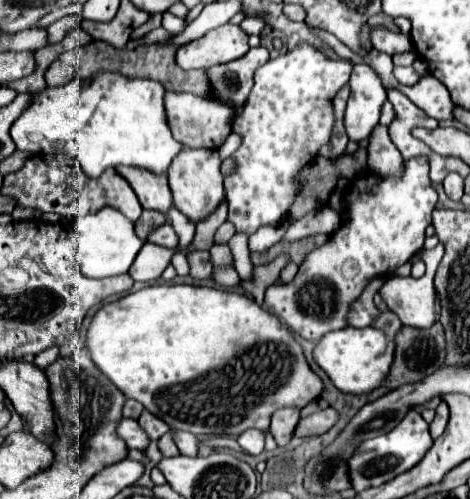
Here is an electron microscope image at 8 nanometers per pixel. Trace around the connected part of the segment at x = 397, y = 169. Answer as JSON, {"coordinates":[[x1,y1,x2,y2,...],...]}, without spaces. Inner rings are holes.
{"coordinates":[[380,124,374,128,370,136,368,168,382,178,390,178,390,176,400,178,404,174,404,160,398,148,392,144,388,136,388,128,382,128]]}

